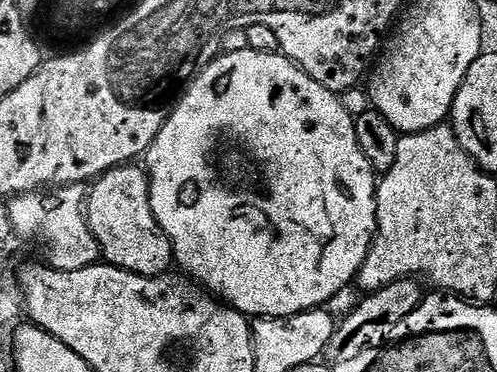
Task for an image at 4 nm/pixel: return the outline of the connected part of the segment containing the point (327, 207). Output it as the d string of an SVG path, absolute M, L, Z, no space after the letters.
M248 49L241 53L220 54L187 84L182 99L173 108L161 133L157 133L153 145L147 150L145 170L151 180L153 217L157 217L161 229L169 237L174 262L178 266L180 263L184 267L182 270L196 284L202 285L210 294L248 317L289 317L327 305L334 295L341 294L350 283L352 286L356 282L361 265L375 239L377 172L371 168L365 153L361 153L357 145L354 118L336 92L313 81L313 77L305 74L282 53L270 55Z

